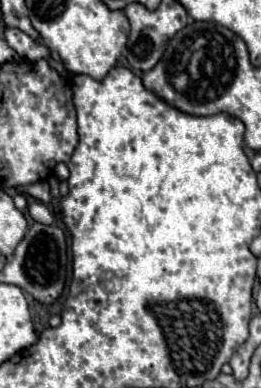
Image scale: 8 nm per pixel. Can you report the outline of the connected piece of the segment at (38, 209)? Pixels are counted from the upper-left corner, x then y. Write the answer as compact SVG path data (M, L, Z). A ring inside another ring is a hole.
M34 201L29 204L28 211L36 222L44 225L52 225L56 222L53 212L39 201Z

